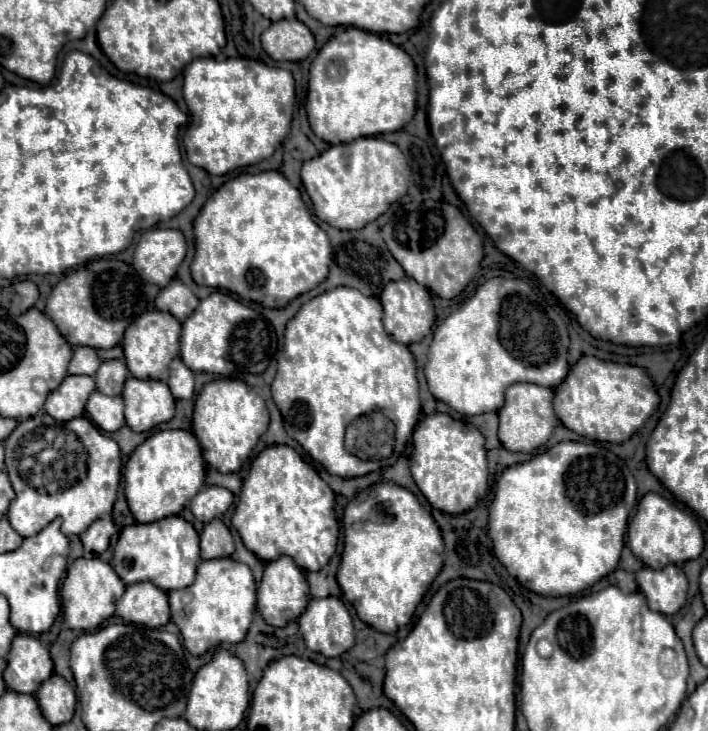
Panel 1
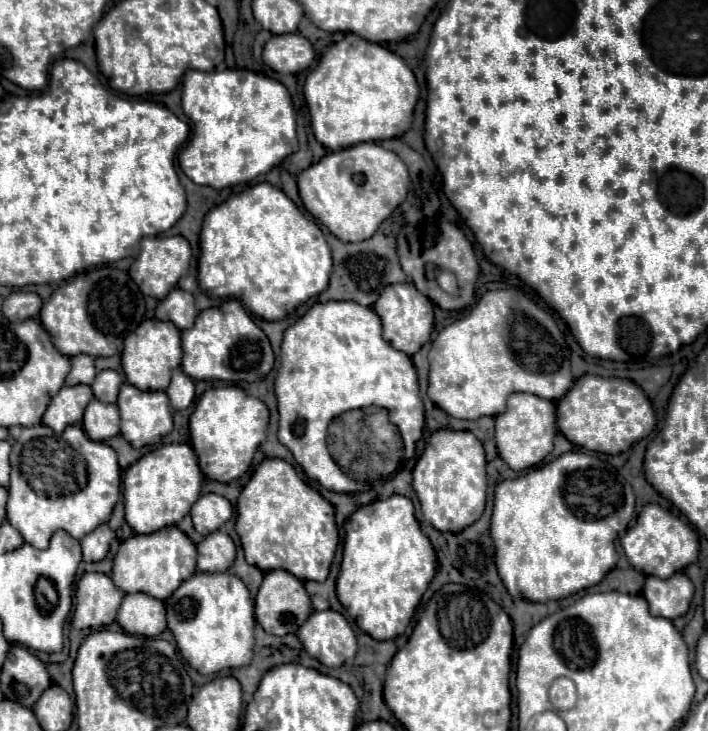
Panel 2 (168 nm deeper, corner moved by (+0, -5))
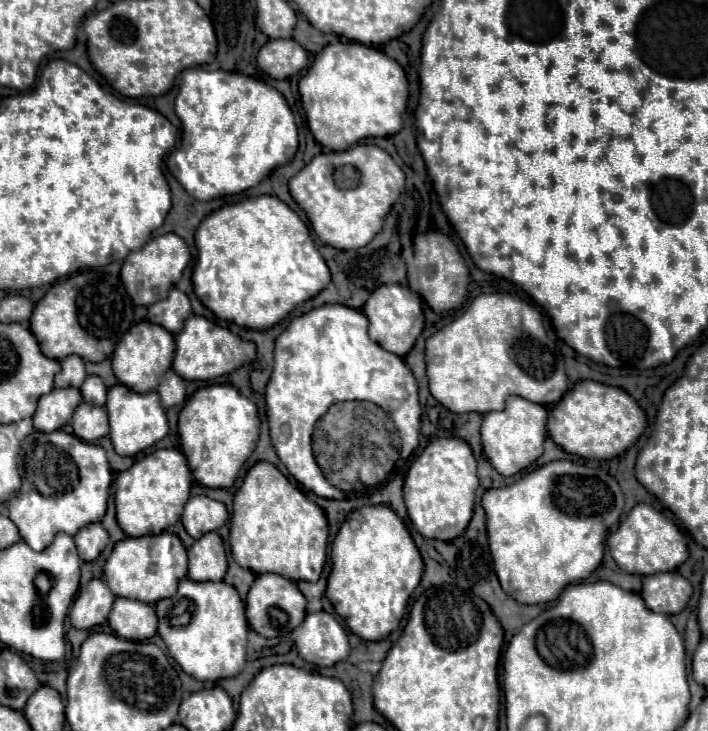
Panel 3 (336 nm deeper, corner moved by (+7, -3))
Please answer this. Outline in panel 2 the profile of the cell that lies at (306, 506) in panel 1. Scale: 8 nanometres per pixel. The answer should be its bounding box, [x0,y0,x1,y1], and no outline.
[235,458,339,582]

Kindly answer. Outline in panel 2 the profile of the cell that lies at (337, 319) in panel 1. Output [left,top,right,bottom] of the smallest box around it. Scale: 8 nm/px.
[275,300,423,492]

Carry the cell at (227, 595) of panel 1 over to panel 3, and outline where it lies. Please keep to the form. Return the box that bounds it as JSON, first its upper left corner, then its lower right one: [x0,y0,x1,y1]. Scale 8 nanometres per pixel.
[156,578,248,682]

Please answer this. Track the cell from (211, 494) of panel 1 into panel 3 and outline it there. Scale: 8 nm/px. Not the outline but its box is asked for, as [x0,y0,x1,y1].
[182,496,228,540]

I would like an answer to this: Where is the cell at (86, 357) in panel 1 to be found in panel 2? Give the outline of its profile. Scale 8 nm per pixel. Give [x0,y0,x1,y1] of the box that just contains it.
[67,354,97,386]

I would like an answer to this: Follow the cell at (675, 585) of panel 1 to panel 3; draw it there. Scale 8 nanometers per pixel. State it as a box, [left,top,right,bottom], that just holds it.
[640,572,692,614]

